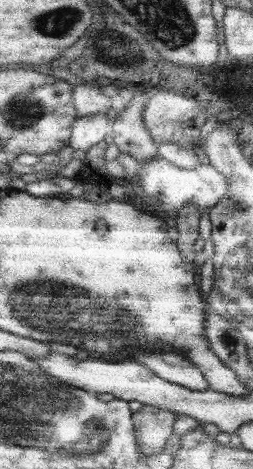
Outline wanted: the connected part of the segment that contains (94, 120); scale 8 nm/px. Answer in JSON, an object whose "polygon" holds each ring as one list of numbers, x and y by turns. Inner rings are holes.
{"polygon":[[105,113,78,117,71,126,68,146,77,151,88,151,110,133,111,120]]}

